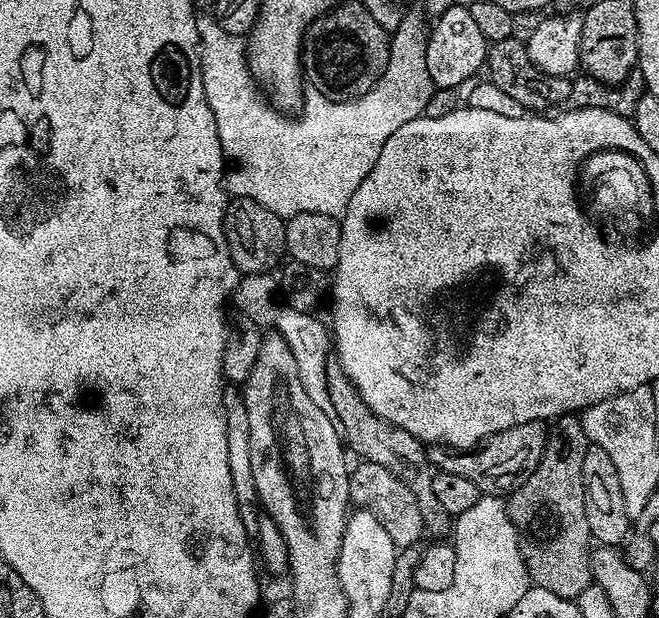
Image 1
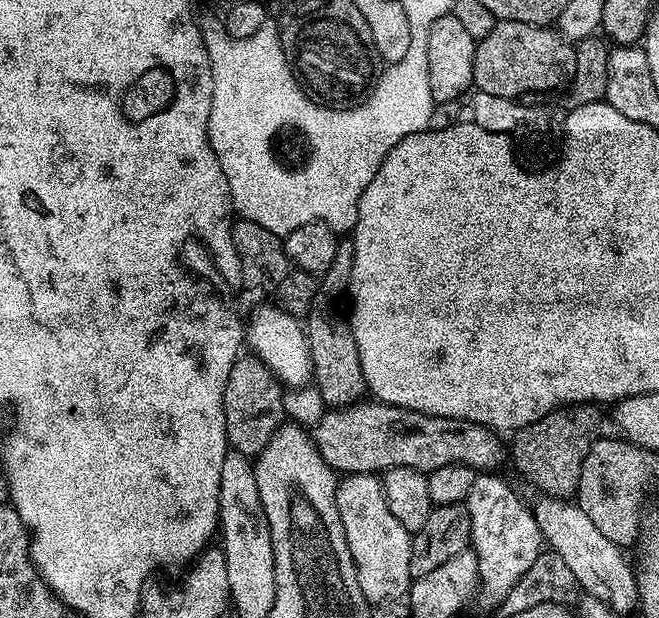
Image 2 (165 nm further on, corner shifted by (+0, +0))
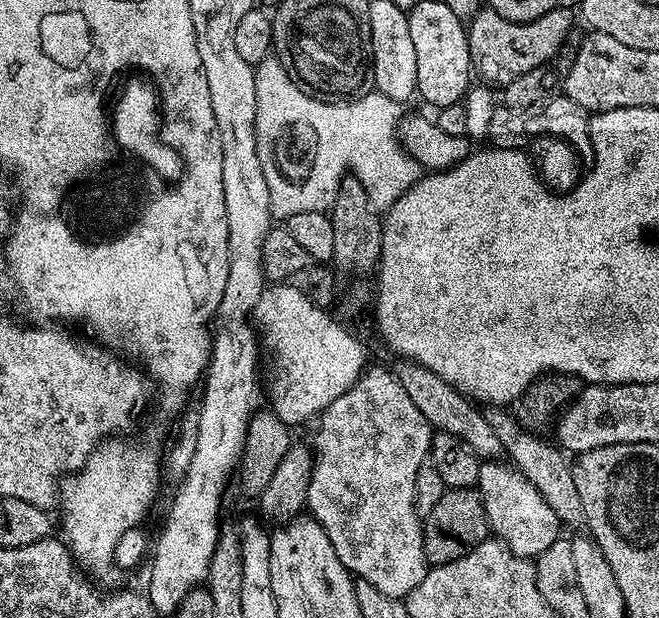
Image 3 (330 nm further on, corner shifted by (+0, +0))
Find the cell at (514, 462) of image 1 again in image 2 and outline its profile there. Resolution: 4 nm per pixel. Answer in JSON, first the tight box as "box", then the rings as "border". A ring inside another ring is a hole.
{"box":[310,398,505,474],"border":[[[364,398],[359,402],[348,402],[343,406],[332,406],[311,429],[310,435],[318,454],[340,474],[366,472],[380,474],[389,468],[413,468],[425,474],[442,470],[442,466],[461,464],[477,470],[496,470],[500,464],[500,451],[505,451],[499,435],[485,424],[471,424],[469,420],[455,420],[431,416],[421,412],[411,412],[405,408],[395,408],[392,404],[382,404],[375,398]]]}

